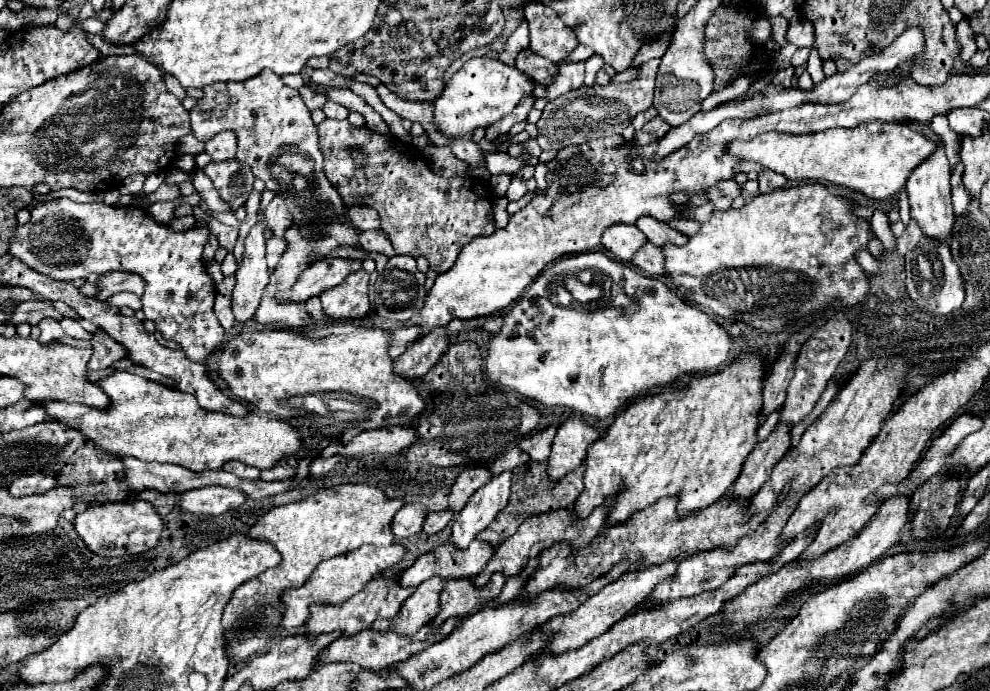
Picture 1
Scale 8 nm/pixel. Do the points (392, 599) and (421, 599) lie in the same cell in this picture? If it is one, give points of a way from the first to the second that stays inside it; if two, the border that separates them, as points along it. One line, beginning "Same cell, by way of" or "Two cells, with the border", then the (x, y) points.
Two cells, with the border (372, 628), (373, 623), (377, 619), (392, 619), (400, 611), (401, 605), (403, 605), (403, 603), (414, 593), (414, 588)

